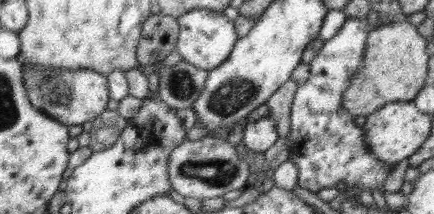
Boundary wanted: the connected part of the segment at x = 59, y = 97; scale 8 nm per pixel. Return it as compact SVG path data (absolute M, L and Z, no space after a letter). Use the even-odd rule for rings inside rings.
M22 57L17 58L20 59L22 64L23 80L27 90L27 98L31 100L31 104L36 109L46 112L52 119L57 119L60 123L68 124L68 126L77 126L86 123L86 121L92 121L107 109L106 104L110 97L106 75L98 73L93 69L63 70L60 68L33 66L32 64L24 62Z

